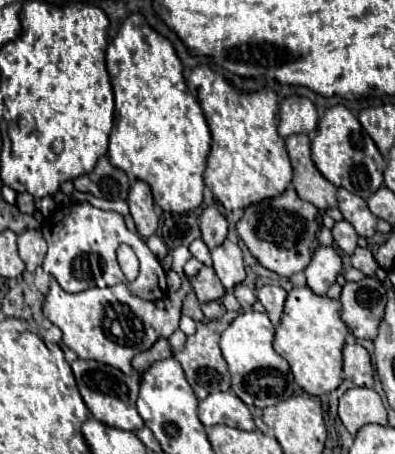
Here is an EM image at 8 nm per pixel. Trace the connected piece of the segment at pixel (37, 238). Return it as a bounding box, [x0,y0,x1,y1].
[17,230,47,272]

